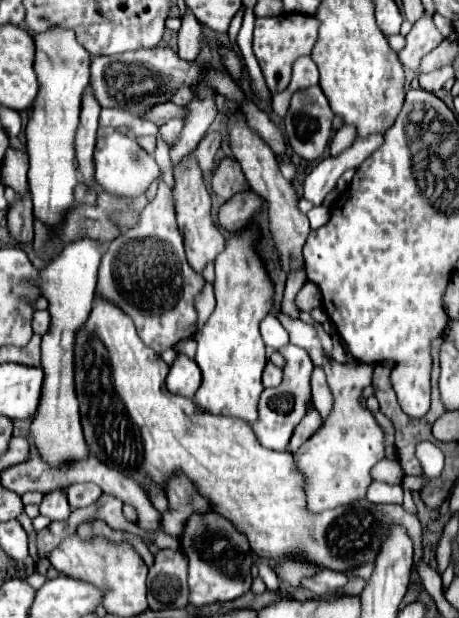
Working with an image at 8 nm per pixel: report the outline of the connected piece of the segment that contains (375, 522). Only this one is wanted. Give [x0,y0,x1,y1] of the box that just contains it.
[75,298,421,572]

